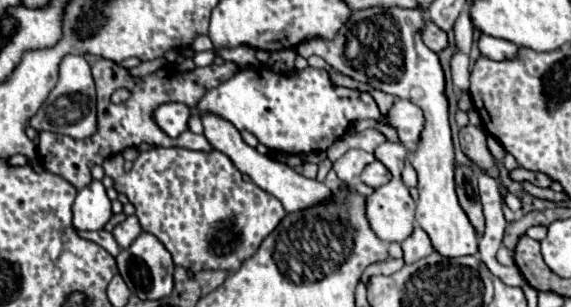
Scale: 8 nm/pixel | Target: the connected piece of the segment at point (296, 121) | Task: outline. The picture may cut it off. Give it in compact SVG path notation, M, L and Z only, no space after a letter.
M266 67L242 69L226 83L210 89L196 107L184 103L166 103L154 113L156 123L172 139L188 131L188 119L192 113L218 115L230 121L238 131L250 131L262 145L272 151L290 155L326 151L338 137L342 137L354 121L376 119L380 115L376 103L368 93L358 93L346 87L334 87L326 69L306 67L294 75L272 73Z

